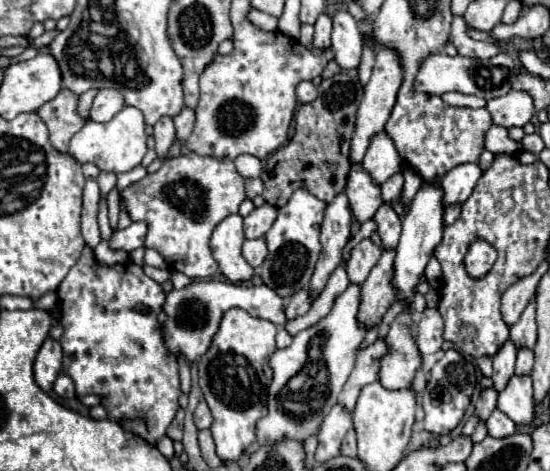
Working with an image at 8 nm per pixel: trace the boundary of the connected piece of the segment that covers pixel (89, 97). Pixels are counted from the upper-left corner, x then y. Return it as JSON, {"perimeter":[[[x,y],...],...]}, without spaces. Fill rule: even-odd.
{"perimeter":[[[91,89],[91,91],[87,91],[87,93],[83,93],[83,95],[79,97],[79,115],[81,115],[83,119],[89,117],[89,109],[91,109],[91,103],[93,103],[93,97],[95,97],[95,95],[97,95],[97,91]]]}

